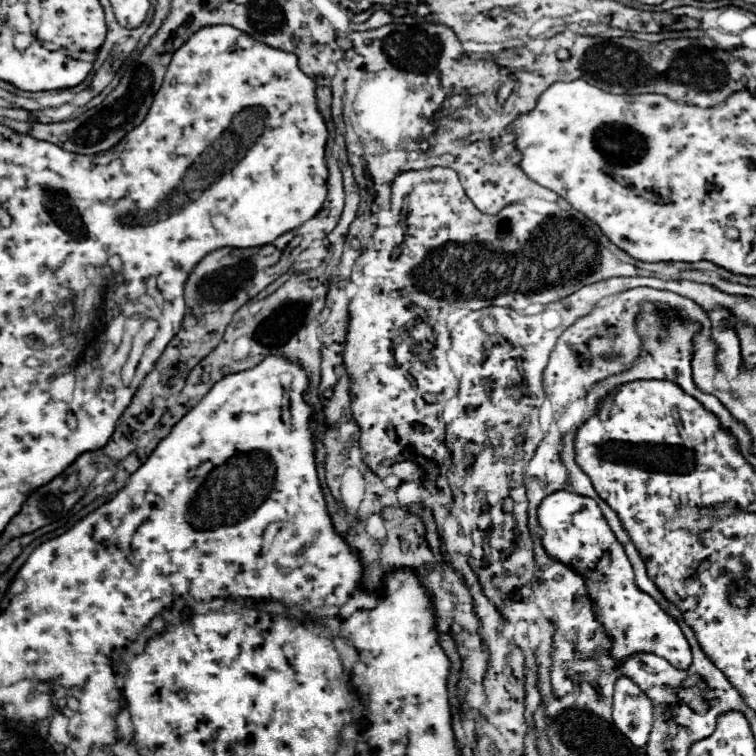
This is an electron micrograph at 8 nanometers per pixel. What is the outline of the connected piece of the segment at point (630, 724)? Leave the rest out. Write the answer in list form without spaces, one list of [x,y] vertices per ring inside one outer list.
[[[626,676],[614,684],[614,724],[636,746],[642,748],[648,742],[652,728],[652,702],[650,698]]]

